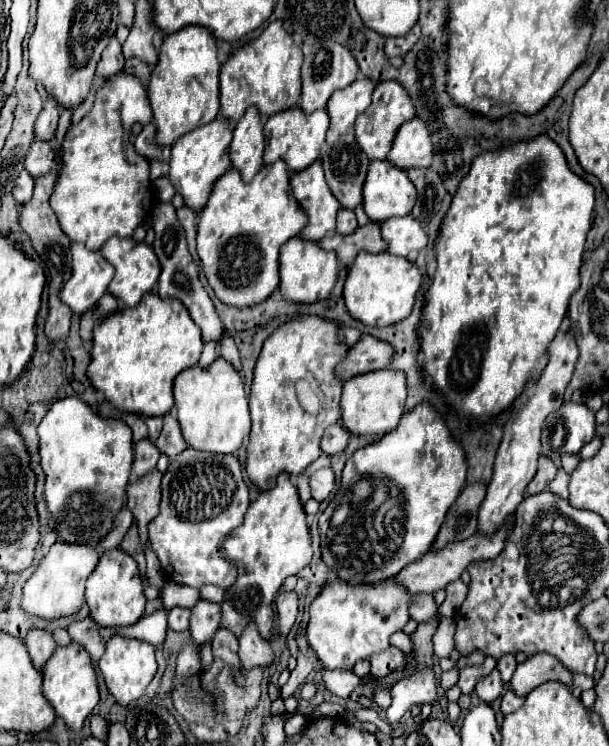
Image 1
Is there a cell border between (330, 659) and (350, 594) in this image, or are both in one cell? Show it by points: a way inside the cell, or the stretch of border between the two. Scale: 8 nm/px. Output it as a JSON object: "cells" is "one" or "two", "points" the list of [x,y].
{"cells":"one","points":[[345,628]]}

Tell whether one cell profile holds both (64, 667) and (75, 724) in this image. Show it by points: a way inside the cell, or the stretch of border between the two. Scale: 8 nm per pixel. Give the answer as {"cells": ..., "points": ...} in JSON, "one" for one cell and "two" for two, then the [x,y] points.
{"cells":"one","points":[[61,686],[67,699]]}

